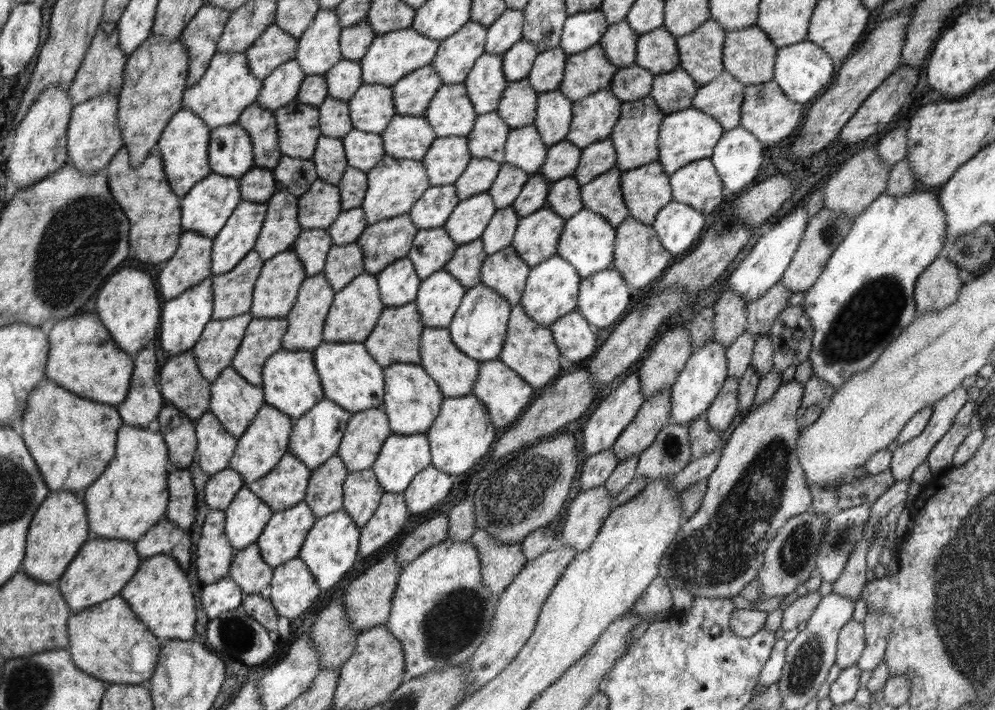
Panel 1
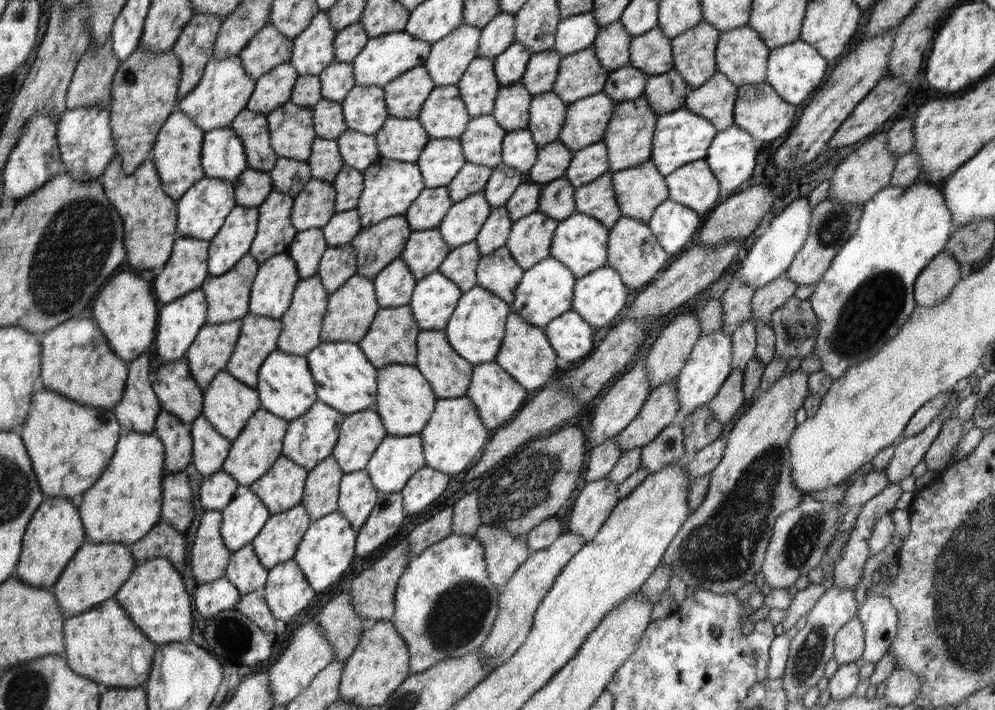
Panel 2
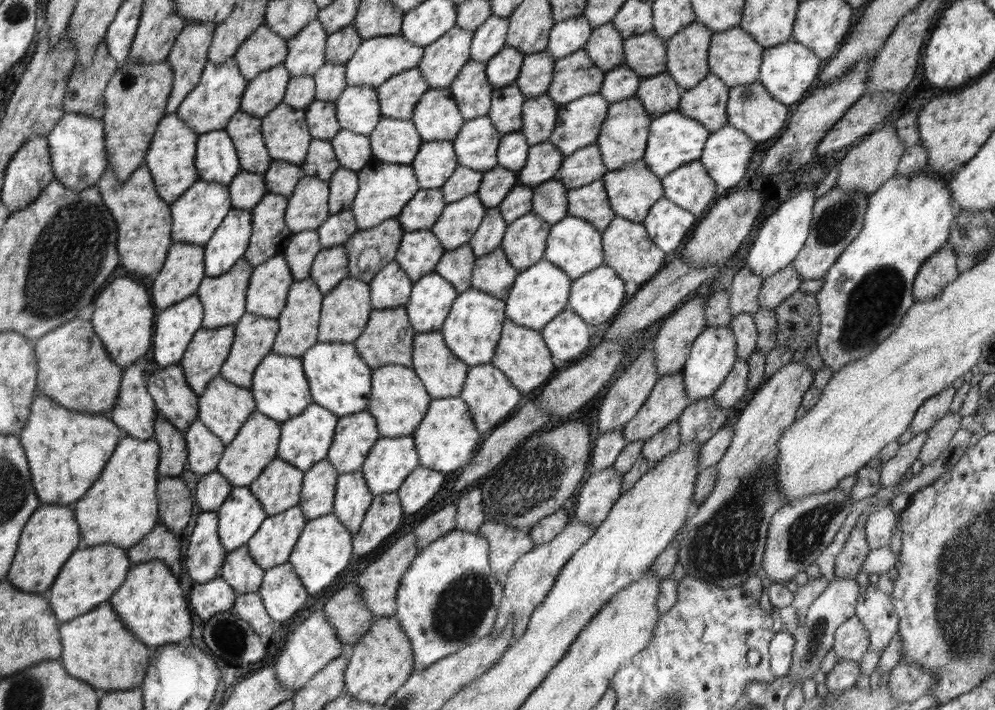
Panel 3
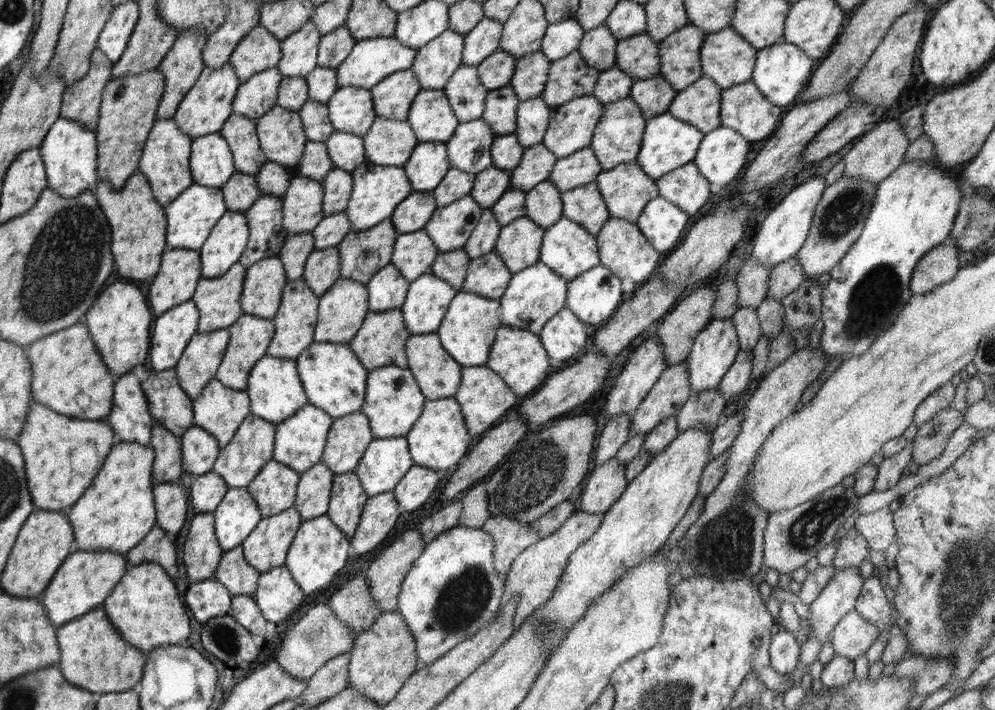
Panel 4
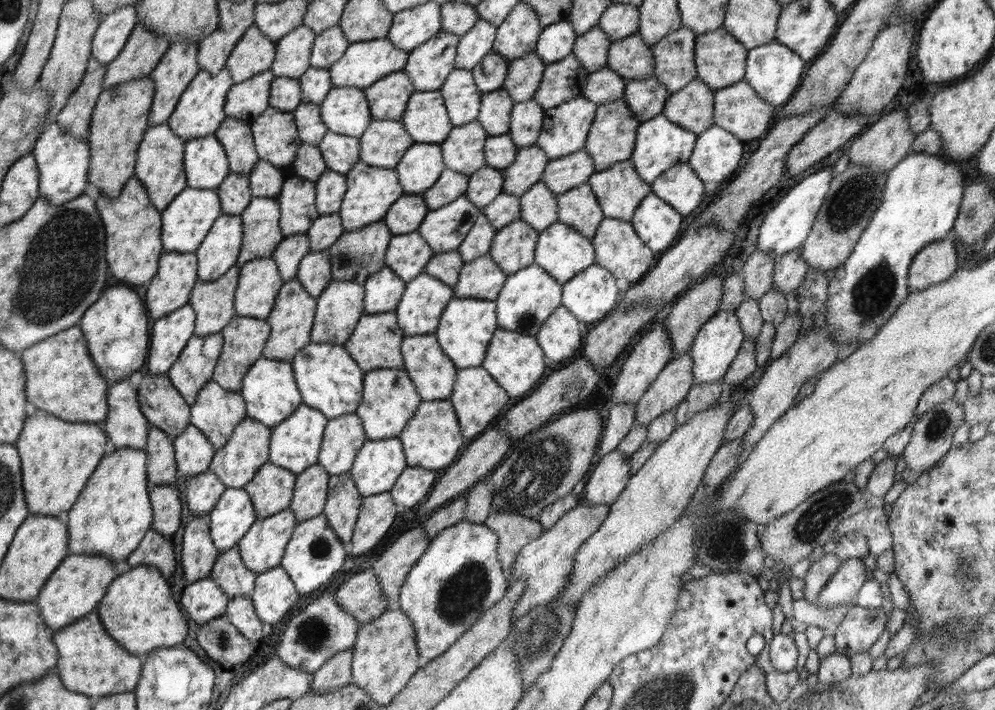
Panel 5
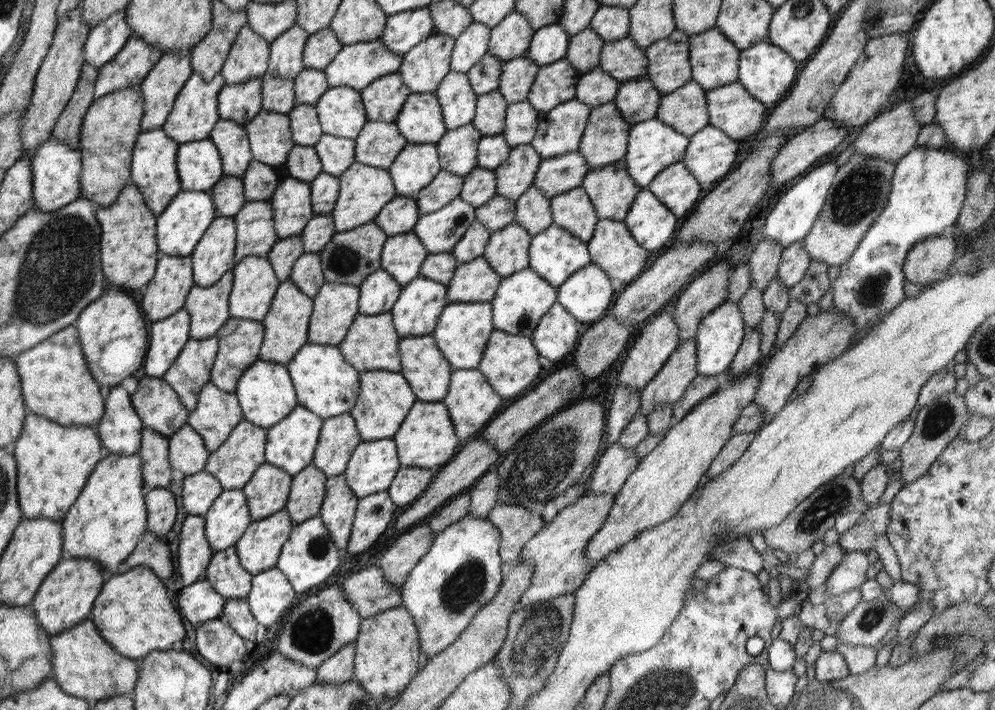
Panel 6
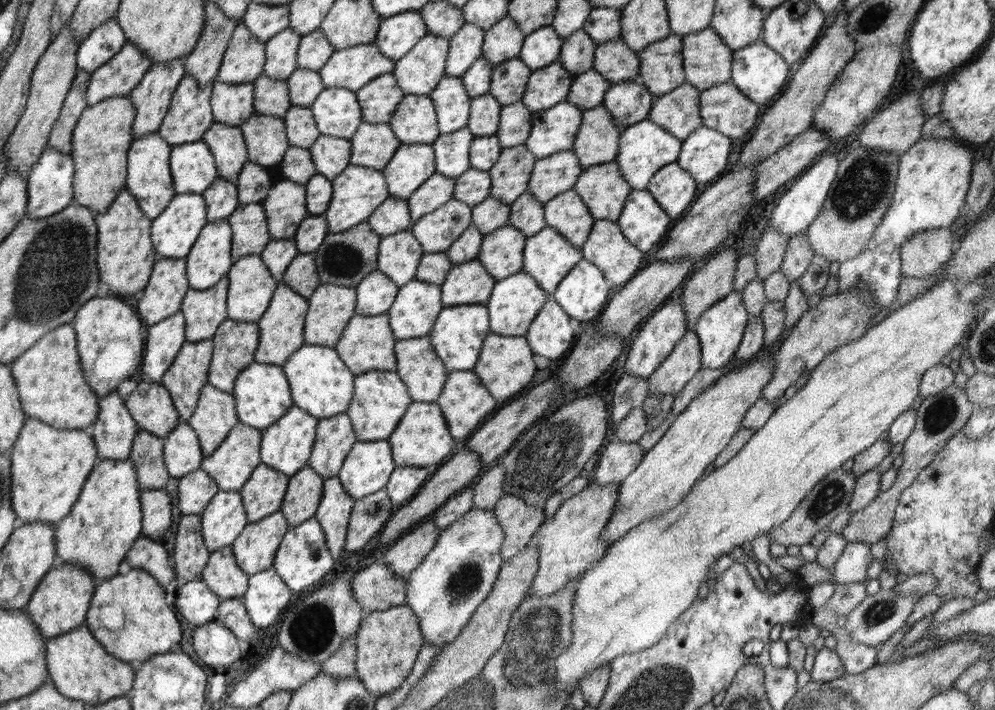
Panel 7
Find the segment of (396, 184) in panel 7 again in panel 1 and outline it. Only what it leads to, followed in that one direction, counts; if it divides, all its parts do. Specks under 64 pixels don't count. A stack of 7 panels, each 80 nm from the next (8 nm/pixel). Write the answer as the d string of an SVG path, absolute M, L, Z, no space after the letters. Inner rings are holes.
M436 137L423 163L431 186L453 185L472 160L468 137Z

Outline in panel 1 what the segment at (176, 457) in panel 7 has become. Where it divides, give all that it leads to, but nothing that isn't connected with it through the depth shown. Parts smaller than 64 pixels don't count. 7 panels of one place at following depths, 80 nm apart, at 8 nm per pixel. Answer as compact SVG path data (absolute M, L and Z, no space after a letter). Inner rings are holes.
M210 411L194 422L198 446L195 460L206 474L213 475L228 468L238 439Z

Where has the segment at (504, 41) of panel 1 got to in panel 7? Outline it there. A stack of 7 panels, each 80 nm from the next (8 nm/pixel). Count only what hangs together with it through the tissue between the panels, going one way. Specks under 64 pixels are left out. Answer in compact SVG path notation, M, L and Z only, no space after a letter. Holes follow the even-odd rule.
M464 23L449 39L445 74L462 76L482 54L485 30L470 23Z

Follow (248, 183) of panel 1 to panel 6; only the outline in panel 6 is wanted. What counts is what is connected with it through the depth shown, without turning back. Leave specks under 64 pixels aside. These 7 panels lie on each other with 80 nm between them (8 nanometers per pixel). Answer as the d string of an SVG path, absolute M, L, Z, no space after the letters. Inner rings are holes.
M224 175L210 190L215 216L234 216L247 201L241 177Z

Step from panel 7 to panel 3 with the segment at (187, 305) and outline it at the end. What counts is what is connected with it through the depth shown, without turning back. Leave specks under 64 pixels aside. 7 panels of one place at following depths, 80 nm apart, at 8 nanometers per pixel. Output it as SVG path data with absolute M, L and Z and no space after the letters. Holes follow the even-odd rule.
M242 256L228 272L202 279L196 293L204 307L203 328L236 325L246 314L246 291L253 270Z

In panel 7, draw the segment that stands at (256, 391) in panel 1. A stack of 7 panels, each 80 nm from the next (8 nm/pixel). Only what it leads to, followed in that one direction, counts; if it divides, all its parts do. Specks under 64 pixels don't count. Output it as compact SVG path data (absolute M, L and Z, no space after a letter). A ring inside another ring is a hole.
M206 384L187 423L198 435L203 455L212 455L230 429L239 423L233 395Z

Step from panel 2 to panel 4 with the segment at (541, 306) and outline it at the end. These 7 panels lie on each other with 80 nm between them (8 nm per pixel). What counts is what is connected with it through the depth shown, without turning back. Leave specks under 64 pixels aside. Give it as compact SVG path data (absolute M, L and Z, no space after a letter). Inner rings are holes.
M538 261L512 275L504 294L499 298L500 321L502 325L514 329L528 330L538 335L546 322L565 307L567 281L556 274L549 266Z

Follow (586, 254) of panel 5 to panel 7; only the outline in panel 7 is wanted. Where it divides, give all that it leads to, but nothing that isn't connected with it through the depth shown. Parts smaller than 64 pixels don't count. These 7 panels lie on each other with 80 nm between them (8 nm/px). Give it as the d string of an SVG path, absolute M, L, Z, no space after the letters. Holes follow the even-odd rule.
M544 227L534 236L526 237L522 271L534 278L544 292L552 294L562 278L582 259L584 258L580 248L572 246L557 230Z

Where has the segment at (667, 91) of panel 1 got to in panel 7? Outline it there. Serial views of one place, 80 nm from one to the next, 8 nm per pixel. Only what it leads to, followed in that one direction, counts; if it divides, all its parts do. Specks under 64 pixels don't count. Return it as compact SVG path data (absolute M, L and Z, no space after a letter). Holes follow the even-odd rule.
M637 80L624 81L612 85L604 93L602 105L610 111L617 129L623 131L627 126L647 118L656 97Z

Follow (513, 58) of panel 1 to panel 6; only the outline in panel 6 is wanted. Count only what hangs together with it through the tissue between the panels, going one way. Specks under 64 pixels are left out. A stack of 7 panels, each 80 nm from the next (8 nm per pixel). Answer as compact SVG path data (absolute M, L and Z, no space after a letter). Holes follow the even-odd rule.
M486 53L477 63L474 63L467 72L467 77L476 94L481 95L497 90L502 62L499 58Z

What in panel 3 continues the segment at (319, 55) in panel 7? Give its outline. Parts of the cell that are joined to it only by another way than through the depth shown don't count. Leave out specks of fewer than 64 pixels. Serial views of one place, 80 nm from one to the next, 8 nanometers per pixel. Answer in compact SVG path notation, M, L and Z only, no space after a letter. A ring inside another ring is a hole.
M352 24L333 32L326 39L325 60L332 64L345 64L362 44L363 38Z

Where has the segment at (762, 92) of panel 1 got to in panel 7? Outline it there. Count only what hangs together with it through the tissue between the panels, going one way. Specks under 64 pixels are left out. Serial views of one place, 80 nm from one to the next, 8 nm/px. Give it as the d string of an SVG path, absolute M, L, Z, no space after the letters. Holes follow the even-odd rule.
M731 80L700 91L699 97L702 124L731 139L752 130L762 113Z

